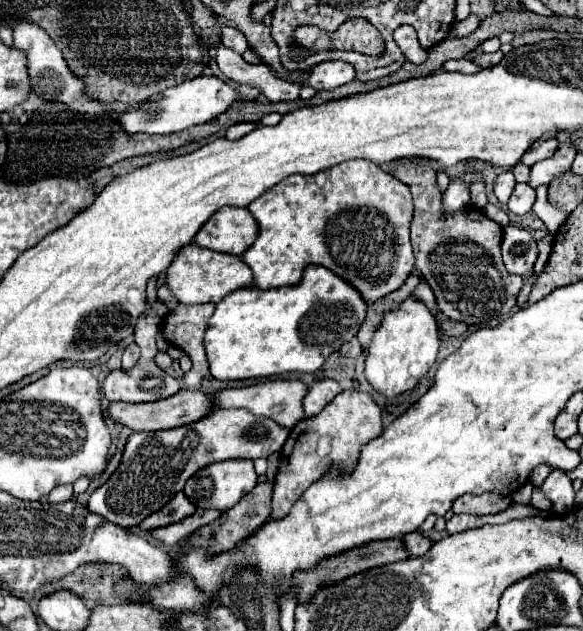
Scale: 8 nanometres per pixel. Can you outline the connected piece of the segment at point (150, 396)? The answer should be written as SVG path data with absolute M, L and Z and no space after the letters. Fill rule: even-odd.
M146 307L144 311L146 317L140 319L140 323L136 325L136 335L138 335L138 345L142 349L142 355L140 355L140 361L132 367L132 369L114 369L106 375L104 383L102 383L102 393L108 401L128 401L128 403L148 403L148 401L158 401L158 399L166 399L174 393L180 391L180 383L170 377L166 371L162 371L154 357L158 355L158 347L156 347L156 329L158 329L158 323L160 319L150 311L150 307ZM144 337L152 337L152 339L144 339Z

